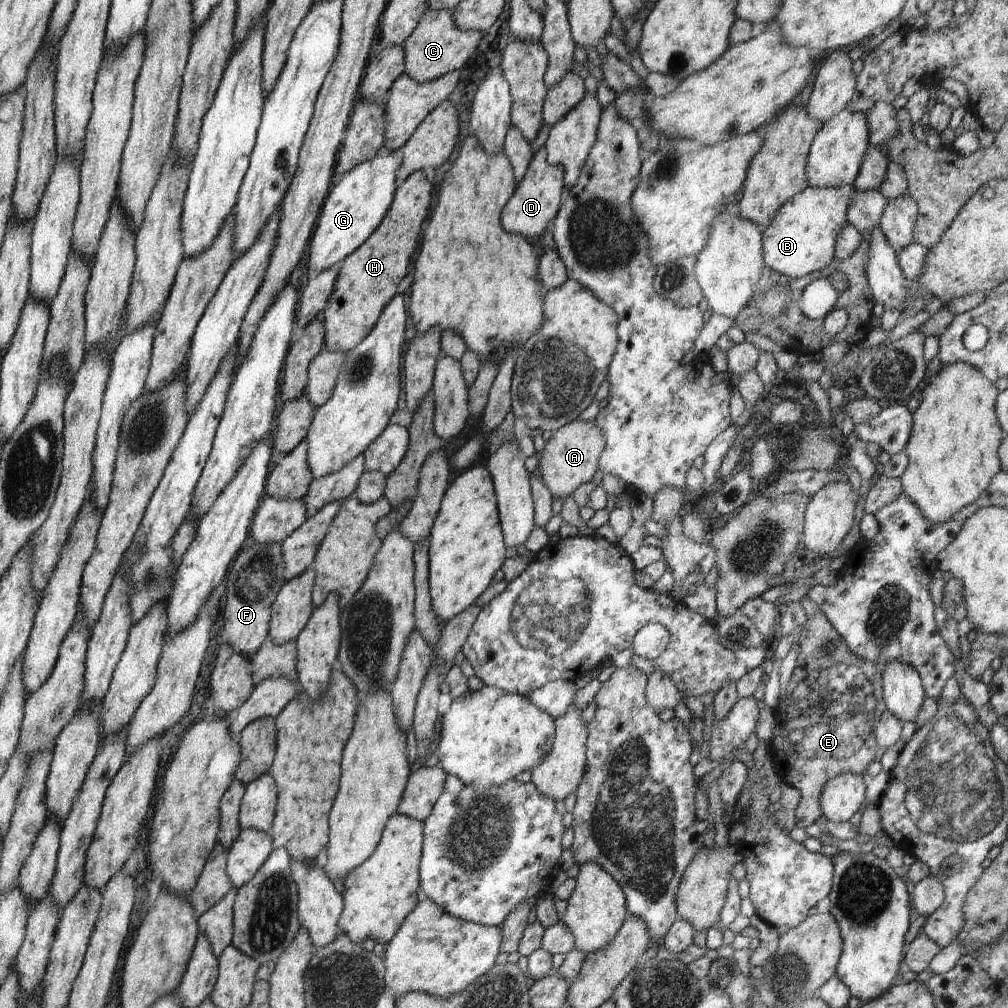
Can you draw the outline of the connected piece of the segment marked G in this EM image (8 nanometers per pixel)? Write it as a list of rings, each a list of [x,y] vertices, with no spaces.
[[[401,150],[380,152],[374,158],[355,166],[340,182],[330,188],[322,205],[312,241],[308,268],[311,275],[328,270],[352,254],[378,228],[392,204],[396,187],[397,168],[402,162]]]

